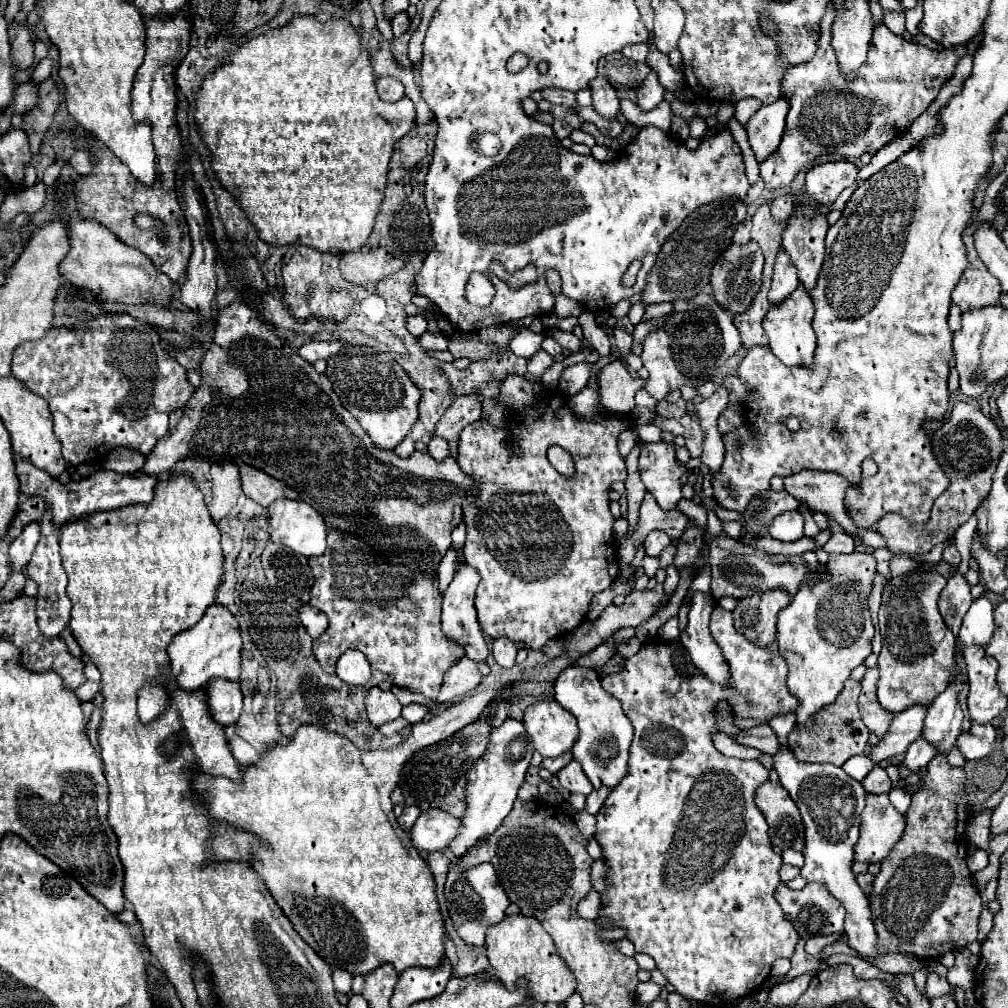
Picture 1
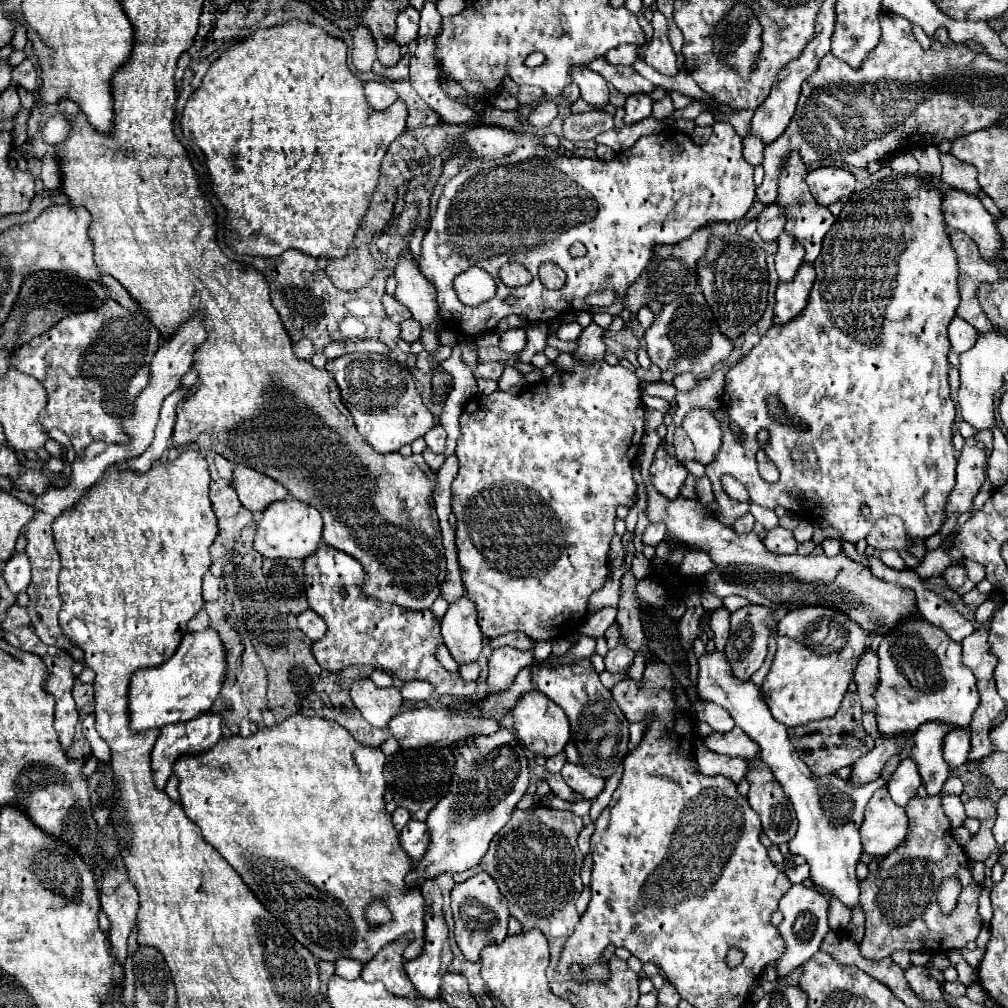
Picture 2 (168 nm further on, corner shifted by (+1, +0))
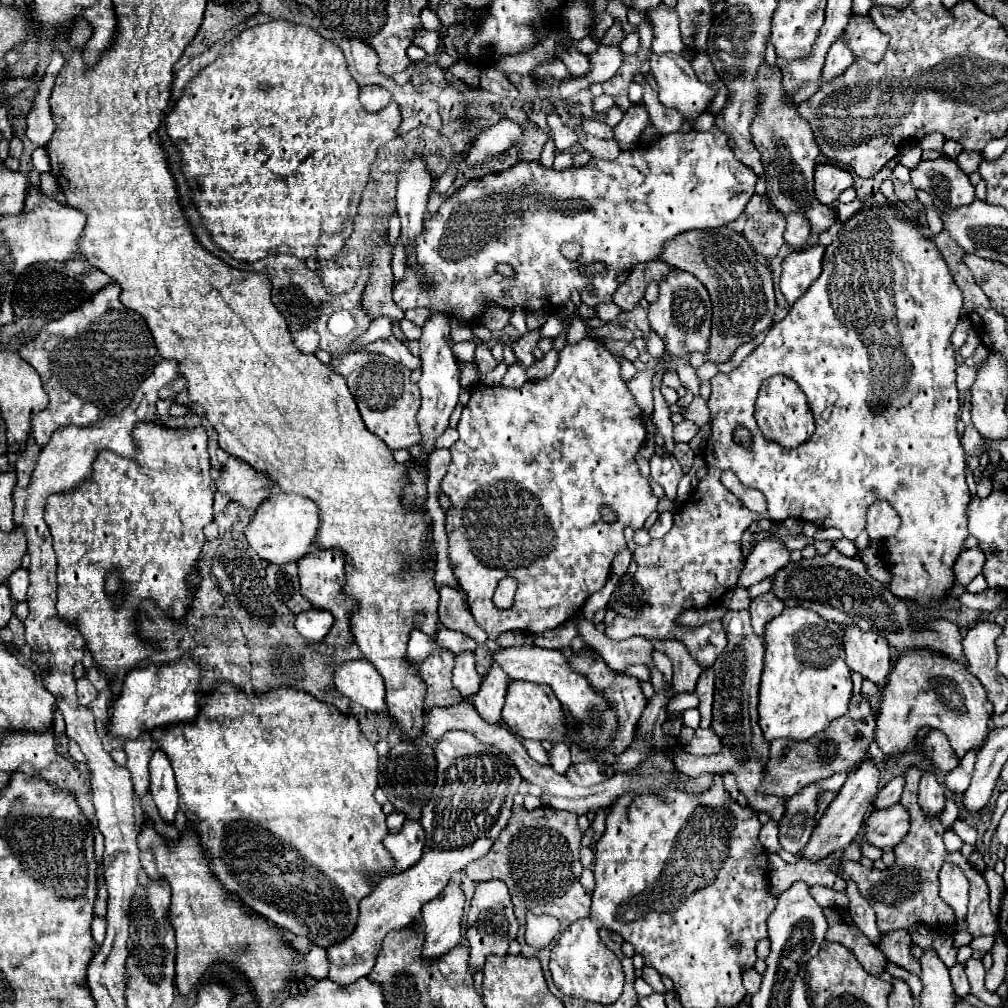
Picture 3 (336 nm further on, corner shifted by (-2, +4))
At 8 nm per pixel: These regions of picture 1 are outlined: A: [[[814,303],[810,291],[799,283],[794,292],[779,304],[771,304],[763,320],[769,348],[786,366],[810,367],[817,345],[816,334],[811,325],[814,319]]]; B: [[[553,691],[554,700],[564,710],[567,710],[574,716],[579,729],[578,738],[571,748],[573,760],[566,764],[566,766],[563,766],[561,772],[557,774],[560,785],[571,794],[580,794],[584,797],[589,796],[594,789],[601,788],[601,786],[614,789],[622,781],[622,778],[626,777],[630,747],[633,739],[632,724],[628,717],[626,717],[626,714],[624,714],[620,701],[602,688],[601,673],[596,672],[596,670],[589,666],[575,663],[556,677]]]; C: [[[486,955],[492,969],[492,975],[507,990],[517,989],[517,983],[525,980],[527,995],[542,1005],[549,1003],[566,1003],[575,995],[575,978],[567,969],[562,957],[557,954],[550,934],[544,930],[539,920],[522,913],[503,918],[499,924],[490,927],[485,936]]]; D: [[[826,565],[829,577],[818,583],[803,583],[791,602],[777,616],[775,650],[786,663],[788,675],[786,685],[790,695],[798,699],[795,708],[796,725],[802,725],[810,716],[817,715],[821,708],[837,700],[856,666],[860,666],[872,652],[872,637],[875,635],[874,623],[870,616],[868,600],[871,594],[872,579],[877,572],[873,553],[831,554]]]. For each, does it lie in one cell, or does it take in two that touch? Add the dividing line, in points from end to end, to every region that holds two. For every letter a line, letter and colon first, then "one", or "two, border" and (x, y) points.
A: one
B: two, border (573, 760), (581, 766), (585, 776), (595, 788)
C: one
D: one

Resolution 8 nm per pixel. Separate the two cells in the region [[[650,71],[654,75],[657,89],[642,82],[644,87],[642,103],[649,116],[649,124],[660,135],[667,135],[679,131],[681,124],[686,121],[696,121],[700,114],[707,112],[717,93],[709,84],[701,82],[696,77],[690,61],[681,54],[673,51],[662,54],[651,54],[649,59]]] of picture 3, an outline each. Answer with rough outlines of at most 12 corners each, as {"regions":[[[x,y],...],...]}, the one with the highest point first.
{"regions":[[[673,51],[651,54],[658,100],[686,121],[707,112],[717,93]],[[642,82],[649,124],[660,135],[679,131],[685,121],[658,100],[657,89]]]}

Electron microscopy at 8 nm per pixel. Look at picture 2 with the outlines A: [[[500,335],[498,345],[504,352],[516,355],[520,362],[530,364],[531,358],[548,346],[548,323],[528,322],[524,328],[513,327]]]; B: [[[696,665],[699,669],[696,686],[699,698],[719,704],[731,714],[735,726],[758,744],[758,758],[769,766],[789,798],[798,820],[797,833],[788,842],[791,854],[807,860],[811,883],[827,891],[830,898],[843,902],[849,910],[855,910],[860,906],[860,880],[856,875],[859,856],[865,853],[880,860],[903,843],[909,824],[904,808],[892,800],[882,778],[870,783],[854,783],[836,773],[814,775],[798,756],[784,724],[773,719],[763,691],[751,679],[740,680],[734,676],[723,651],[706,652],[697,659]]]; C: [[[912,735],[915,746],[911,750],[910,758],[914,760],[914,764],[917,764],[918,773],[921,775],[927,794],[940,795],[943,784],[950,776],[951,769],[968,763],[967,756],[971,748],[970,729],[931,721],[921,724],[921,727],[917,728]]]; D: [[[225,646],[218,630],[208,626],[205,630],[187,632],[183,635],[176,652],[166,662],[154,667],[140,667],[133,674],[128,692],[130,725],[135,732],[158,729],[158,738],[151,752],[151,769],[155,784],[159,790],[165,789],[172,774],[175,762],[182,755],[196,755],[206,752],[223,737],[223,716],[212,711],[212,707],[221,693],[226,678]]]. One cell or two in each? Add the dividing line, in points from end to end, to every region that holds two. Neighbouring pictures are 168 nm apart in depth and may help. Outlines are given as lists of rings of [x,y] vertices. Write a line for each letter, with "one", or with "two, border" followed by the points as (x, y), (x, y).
A: two, border (524, 328), (526, 343), (517, 356)
B: two, border (885, 786), (880, 787), (866, 803), (863, 821), (859, 828), (859, 839), (863, 852)
C: two, border (952, 726), (944, 736), (942, 743), (942, 756), (950, 769)
D: two, border (211, 709), (209, 708), (186, 721), (169, 723), (159, 730)

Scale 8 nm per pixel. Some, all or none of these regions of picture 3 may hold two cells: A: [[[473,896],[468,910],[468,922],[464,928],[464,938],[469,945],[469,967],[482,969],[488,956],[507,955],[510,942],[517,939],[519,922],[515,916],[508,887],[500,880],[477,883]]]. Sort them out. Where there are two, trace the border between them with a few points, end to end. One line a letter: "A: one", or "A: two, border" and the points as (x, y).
A: one

